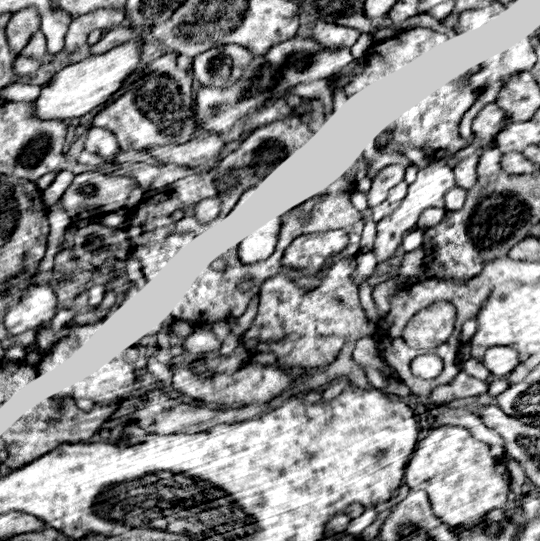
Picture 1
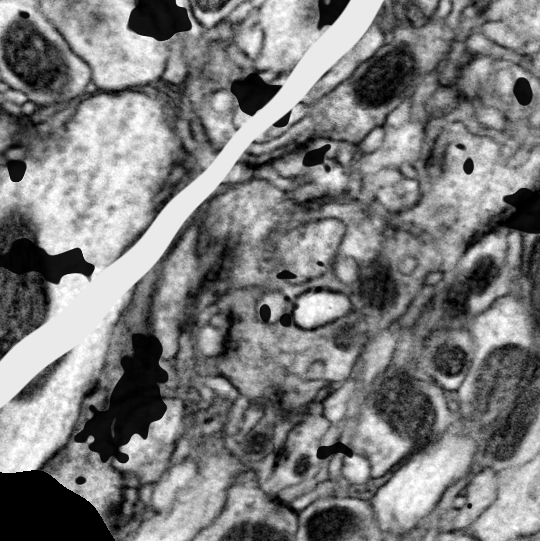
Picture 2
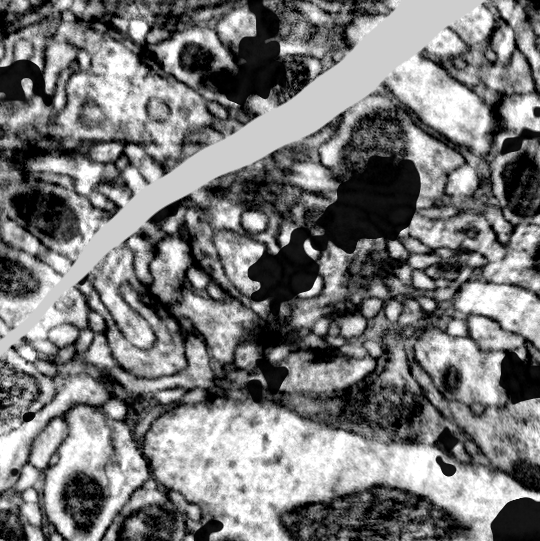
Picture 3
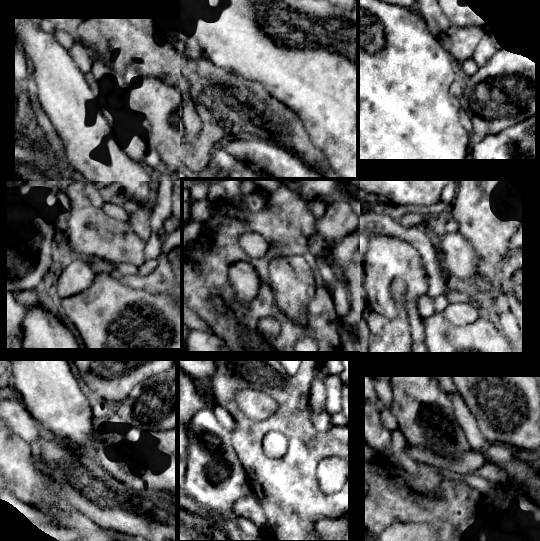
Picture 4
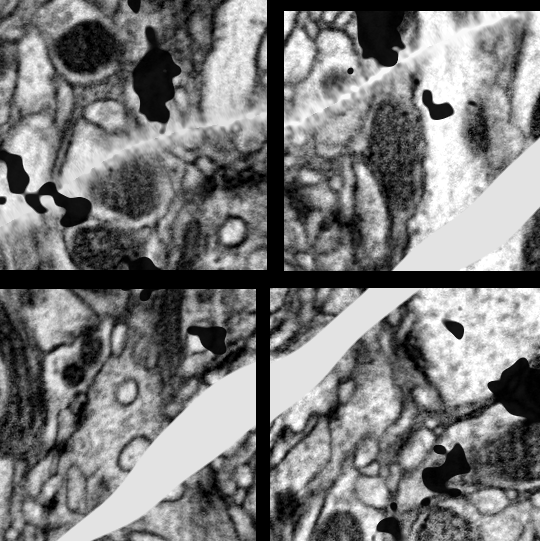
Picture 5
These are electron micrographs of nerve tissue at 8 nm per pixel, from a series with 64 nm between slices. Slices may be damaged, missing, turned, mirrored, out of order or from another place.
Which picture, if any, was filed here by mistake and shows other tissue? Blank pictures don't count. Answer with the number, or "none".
none

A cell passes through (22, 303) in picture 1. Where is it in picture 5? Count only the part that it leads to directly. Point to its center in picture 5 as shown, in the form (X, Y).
(293, 65)

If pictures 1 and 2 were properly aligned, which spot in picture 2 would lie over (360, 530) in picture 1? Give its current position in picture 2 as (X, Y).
(42, 125)

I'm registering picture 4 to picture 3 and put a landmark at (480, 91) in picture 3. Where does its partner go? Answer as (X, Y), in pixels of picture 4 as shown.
(11, 342)

